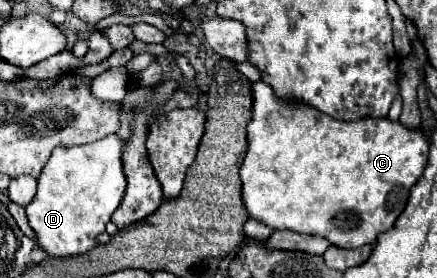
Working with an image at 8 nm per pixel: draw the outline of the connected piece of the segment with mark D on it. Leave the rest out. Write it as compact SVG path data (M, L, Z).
M110 134L82 146L56 148L38 178L38 192L26 206L26 218L36 234L36 244L48 256L74 256L92 250L110 216L120 206L126 178L122 172L124 140Z

